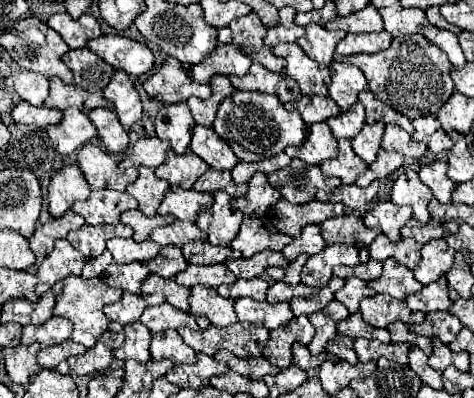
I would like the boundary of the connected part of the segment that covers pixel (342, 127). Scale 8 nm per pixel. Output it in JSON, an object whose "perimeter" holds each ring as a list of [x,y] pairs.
{"perimeter":[[[355,103],[349,111],[339,113],[335,117],[329,117],[327,123],[329,123],[335,139],[341,139],[341,137],[353,139],[365,123],[365,107],[361,103]]]}

